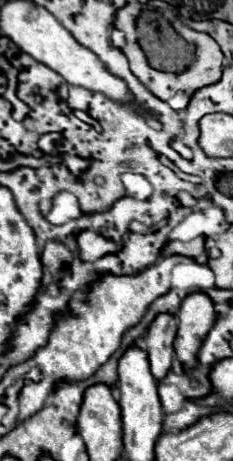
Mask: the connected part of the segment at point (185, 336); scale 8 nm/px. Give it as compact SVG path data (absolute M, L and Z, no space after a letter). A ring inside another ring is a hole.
M193 292L189 294L179 312L179 330L175 338L175 354L177 360L183 364L183 368L193 368L197 366L197 350L215 324L215 306L211 304L211 298L205 292Z

